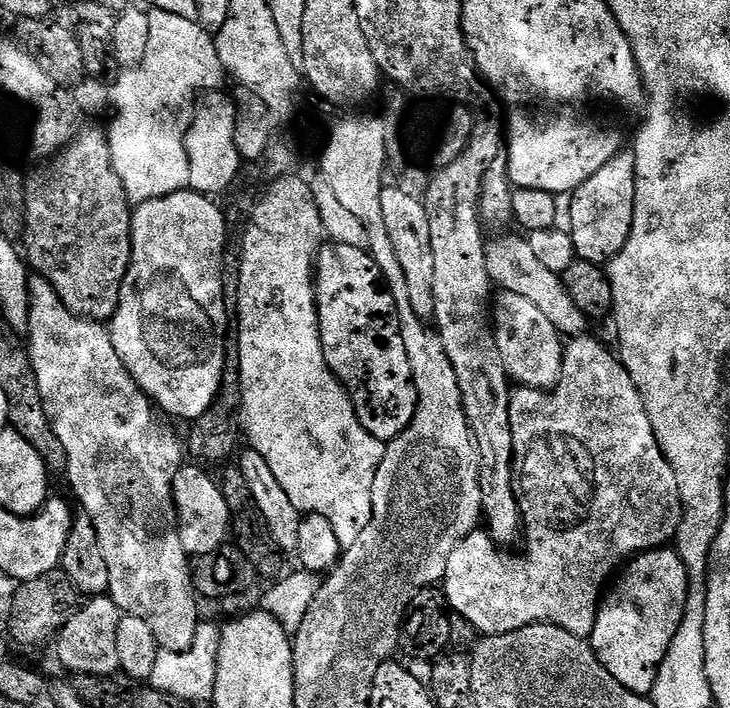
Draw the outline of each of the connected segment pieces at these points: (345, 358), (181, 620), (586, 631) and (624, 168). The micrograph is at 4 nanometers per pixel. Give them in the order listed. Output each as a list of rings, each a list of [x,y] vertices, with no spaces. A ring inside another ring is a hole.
[[[328,242],[321,247],[316,257],[314,283],[325,362],[337,380],[348,389],[348,395],[356,406],[356,414],[366,431],[382,442],[397,440],[410,426],[416,413],[416,387],[412,381],[406,342],[402,342],[400,315],[396,313],[396,303],[385,285],[384,275],[363,247]]]
[[[33,275],[28,282],[28,293],[32,299],[32,309],[28,315],[28,330],[26,333],[26,343],[28,345],[28,357],[32,360],[32,365],[36,371],[36,381],[40,397],[44,402],[46,420],[52,423],[52,432],[56,435],[61,446],[64,447],[64,458],[68,462],[68,484],[72,487],[72,492],[76,495],[76,500],[81,504],[83,515],[88,516],[94,522],[98,530],[98,540],[102,550],[106,554],[106,566],[110,569],[110,586],[107,595],[119,606],[121,613],[137,616],[154,630],[156,643],[160,645],[165,652],[186,652],[196,637],[196,629],[202,623],[200,612],[196,609],[198,597],[196,590],[192,586],[192,565],[188,551],[182,546],[180,537],[180,523],[176,517],[176,503],[174,502],[174,478],[185,467],[186,457],[185,449],[178,441],[172,437],[172,432],[166,425],[160,421],[161,413],[154,407],[153,401],[148,399],[147,394],[134,383],[131,376],[128,375],[126,366],[114,350],[111,331],[103,323],[95,320],[88,320],[85,316],[76,316],[68,307],[58,298],[58,294],[46,282],[46,278]]]
[[[592,334],[573,336],[567,341],[564,350],[564,370],[555,388],[545,390],[520,386],[513,391],[510,398],[510,430],[512,431],[516,501],[520,504],[522,521],[522,548],[528,551],[528,557],[525,560],[508,560],[507,554],[504,553],[507,551],[497,544],[487,531],[472,532],[465,540],[458,542],[454,554],[450,554],[450,562],[446,564],[446,574],[442,581],[444,596],[448,599],[449,606],[466,623],[473,624],[480,631],[481,637],[510,634],[519,628],[545,622],[557,624],[575,636],[591,637],[596,621],[596,612],[600,608],[602,593],[609,581],[617,575],[621,565],[639,556],[642,552],[654,552],[656,549],[671,545],[675,541],[678,530],[682,526],[682,514],[684,513],[682,494],[678,494],[676,471],[666,458],[666,454],[660,449],[650,414],[646,410],[646,402],[642,398],[638,386],[634,386],[634,378],[630,378],[624,361],[613,349],[611,352],[602,341],[595,340]]]
[[[621,150],[598,174],[592,174],[571,193],[572,205],[566,214],[572,220],[572,241],[577,257],[591,264],[607,265],[626,246],[634,222],[636,197],[636,158],[631,151]]]

